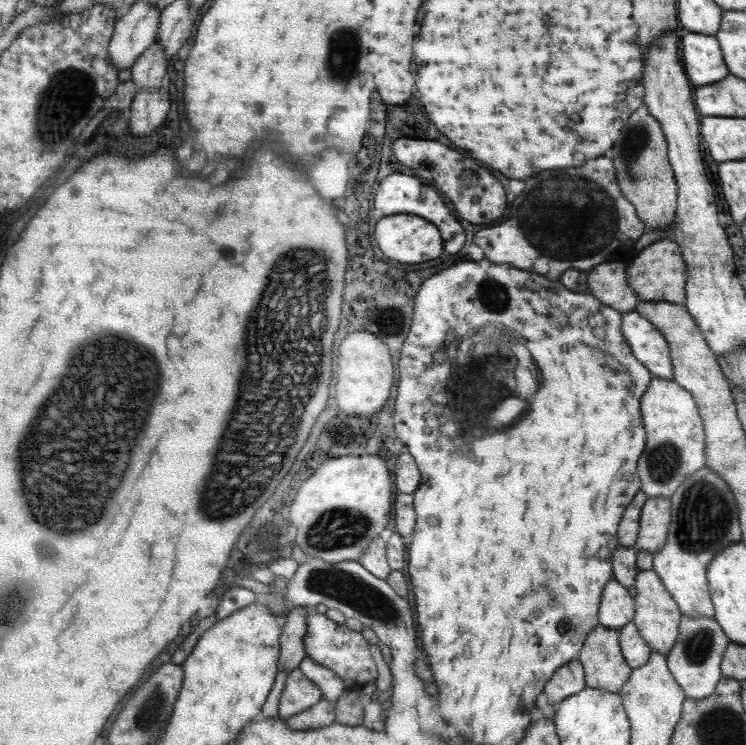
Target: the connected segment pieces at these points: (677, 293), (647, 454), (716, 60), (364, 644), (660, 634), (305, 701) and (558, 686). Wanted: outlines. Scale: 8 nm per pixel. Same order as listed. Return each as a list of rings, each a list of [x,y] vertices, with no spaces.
[[[668,237],[643,248],[628,260],[627,281],[640,301],[666,301],[684,305],[687,300],[687,263],[680,245]]]
[[[656,376],[648,385],[647,392],[642,398],[644,408],[644,426],[648,426],[648,442],[644,450],[644,458],[640,458],[640,478],[644,478],[641,491],[648,497],[670,498],[682,482],[707,464],[706,456],[706,430],[698,405],[692,395],[682,388],[676,381],[661,379]]]
[[[682,32],[683,59],[691,81],[697,86],[723,81],[730,68],[723,58],[719,39],[712,35]]]
[[[309,607],[309,611],[305,638],[306,655],[338,674],[347,690],[360,691],[368,682],[376,682],[378,671],[370,653],[371,644],[363,634],[347,627],[345,623],[340,624],[326,618],[322,613],[318,614],[314,607]]]
[[[640,570],[638,577],[635,579],[635,586],[637,595],[634,623],[638,627],[639,633],[643,635],[648,646],[651,646],[654,652],[667,655],[679,638],[679,624],[683,618],[683,613],[679,609],[674,596],[664,587],[656,571]]]
[[[299,668],[287,674],[287,683],[279,702],[281,719],[294,717],[322,701],[323,691],[316,686]]]
[[[577,658],[559,667],[560,674],[556,674],[556,678],[550,678],[544,689],[550,704],[564,702],[587,686],[583,663]]]

